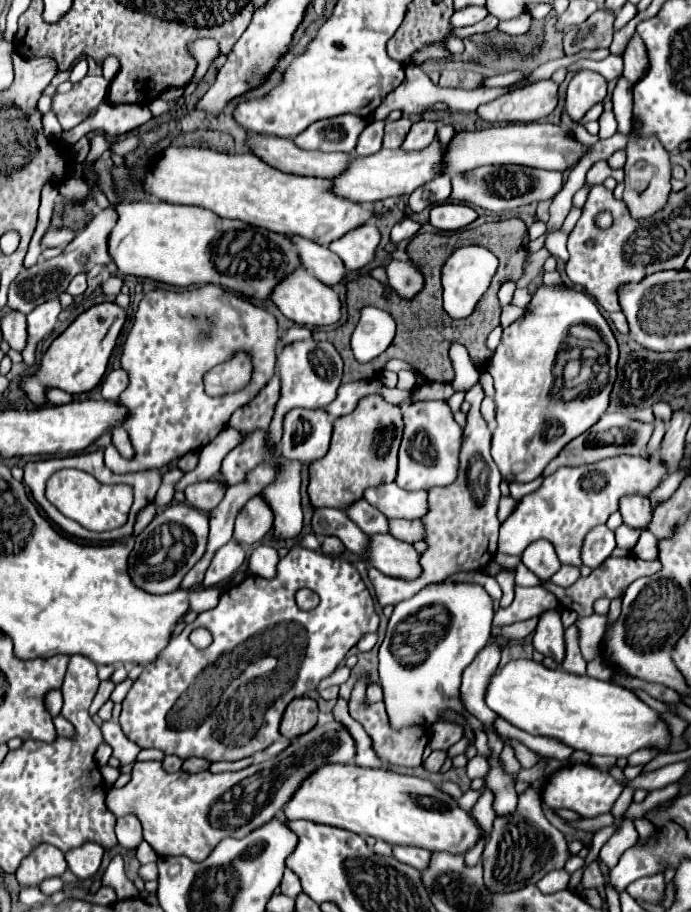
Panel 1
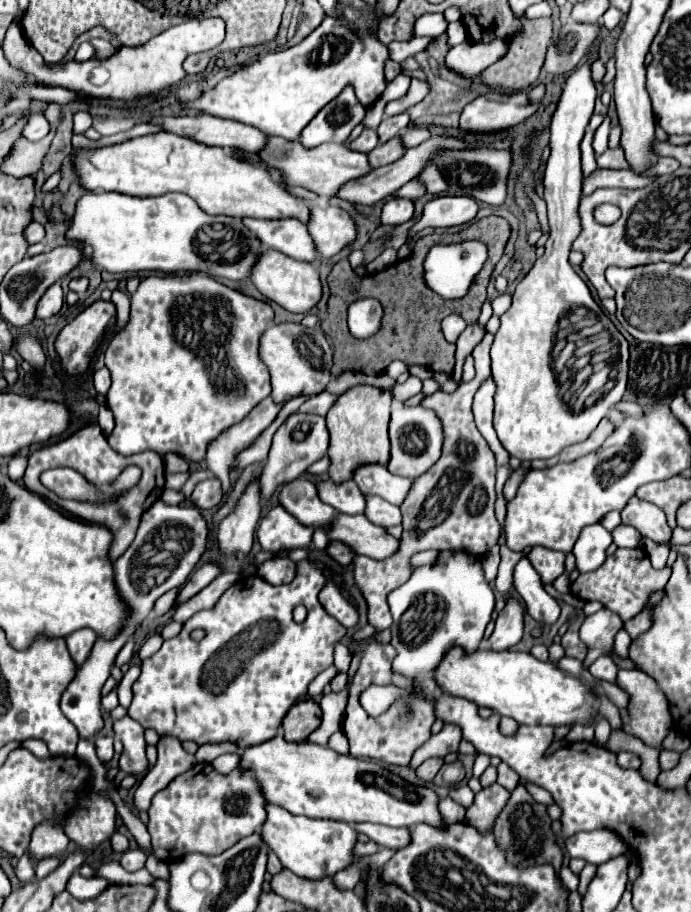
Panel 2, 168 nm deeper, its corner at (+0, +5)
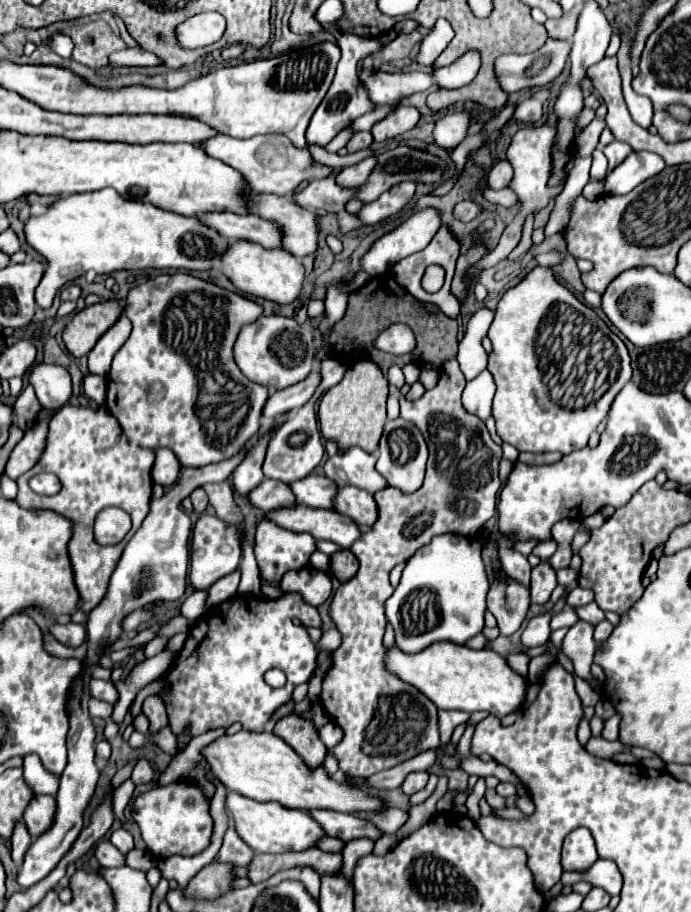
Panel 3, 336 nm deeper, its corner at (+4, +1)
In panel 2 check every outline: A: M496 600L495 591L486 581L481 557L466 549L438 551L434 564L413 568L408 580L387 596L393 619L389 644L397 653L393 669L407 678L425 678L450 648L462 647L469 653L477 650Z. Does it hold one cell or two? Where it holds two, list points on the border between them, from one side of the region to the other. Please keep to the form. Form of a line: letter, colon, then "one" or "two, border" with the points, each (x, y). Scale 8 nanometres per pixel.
A: one

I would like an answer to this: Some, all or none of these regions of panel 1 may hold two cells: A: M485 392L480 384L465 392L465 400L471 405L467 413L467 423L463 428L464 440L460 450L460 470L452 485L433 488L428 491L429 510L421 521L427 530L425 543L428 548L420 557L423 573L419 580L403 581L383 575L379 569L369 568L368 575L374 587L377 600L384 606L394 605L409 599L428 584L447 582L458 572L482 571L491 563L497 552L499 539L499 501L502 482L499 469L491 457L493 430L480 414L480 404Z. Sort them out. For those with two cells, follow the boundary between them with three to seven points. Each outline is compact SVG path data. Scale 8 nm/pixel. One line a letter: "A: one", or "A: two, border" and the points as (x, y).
A: one

